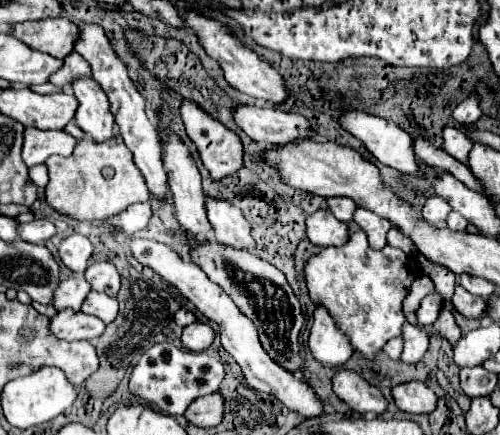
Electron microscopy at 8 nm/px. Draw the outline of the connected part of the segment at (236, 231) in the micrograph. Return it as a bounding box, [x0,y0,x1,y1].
[205,196,255,252]

